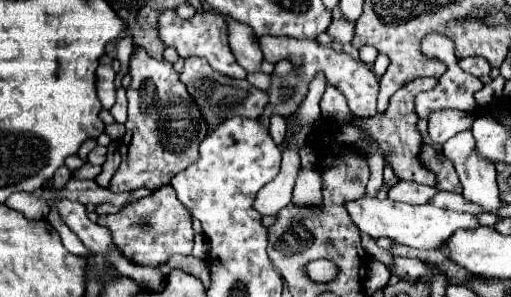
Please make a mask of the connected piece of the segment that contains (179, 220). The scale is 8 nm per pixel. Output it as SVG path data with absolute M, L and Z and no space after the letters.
M163 185L163 189L157 189L151 195L127 203L121 211L113 215L101 215L97 223L111 231L113 243L119 247L121 253L139 265L157 267L159 263L165 263L171 255L189 255L193 249L191 213L183 209L183 203L175 197L175 189L171 189L171 185Z

